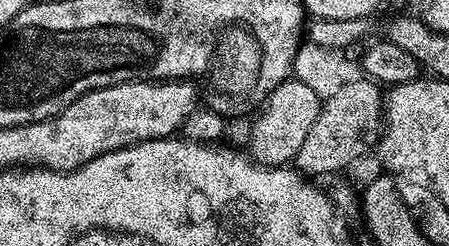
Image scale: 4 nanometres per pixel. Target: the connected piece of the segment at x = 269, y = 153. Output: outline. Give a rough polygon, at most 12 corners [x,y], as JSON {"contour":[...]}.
{"contour":[[296,79],[275,87],[249,133],[261,165],[296,158],[323,101]]}

